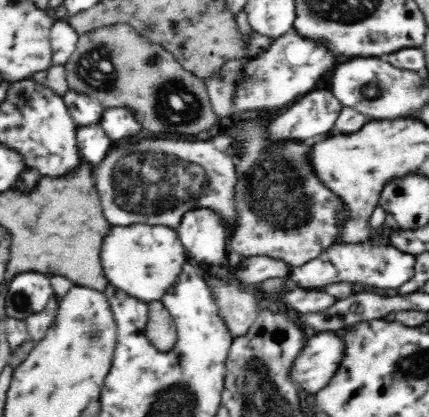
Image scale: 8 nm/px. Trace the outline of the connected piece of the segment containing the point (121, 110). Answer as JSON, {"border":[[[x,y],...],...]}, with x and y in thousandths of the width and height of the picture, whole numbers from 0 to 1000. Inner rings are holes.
{"border":[[[296,257],[247,259],[233,300],[261,341],[315,333],[333,317],[333,300],[319,293],[315,273]]]}

